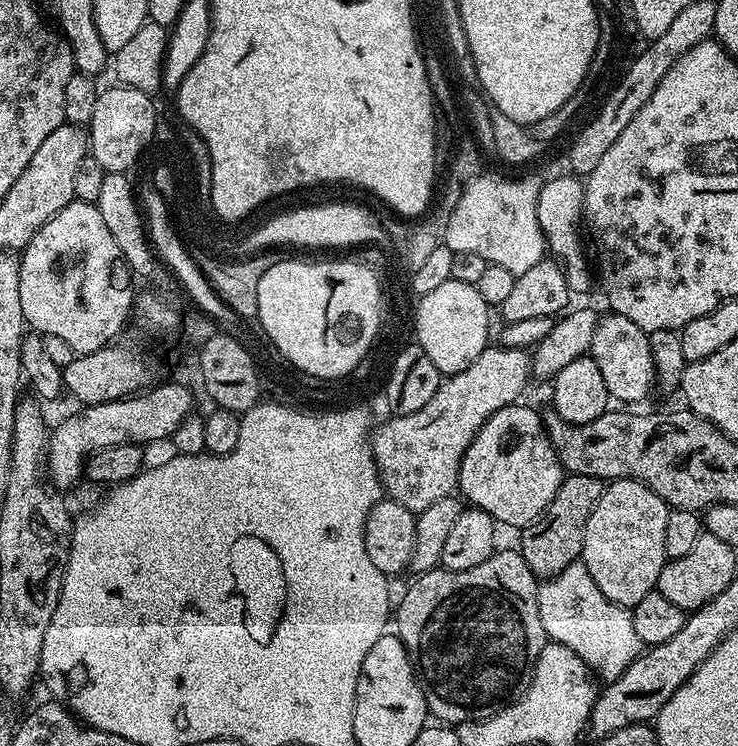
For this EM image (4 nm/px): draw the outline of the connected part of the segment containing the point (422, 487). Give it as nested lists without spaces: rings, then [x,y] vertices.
[[[489,346],[485,348],[466,370],[441,379],[438,390],[422,410],[414,410],[414,414],[405,416],[393,415],[380,429],[371,433],[372,456],[376,460],[376,469],[380,475],[383,491],[393,500],[397,500],[406,510],[419,514],[426,506],[434,506],[434,502],[442,502],[442,498],[453,495],[460,482],[460,463],[464,451],[474,442],[478,430],[498,410],[517,403],[532,376],[532,358],[525,349],[505,346]]]

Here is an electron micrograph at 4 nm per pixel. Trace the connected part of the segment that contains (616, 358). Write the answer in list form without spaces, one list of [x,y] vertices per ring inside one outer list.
[[[615,314],[607,315],[601,315],[597,319],[590,355],[594,362],[598,362],[598,370],[602,370],[602,379],[606,381],[606,390],[608,391],[609,397],[613,401],[621,400],[624,403],[621,405],[636,406],[632,404],[646,399],[651,394],[652,387],[657,387],[658,384],[654,358],[652,357],[650,342],[648,341],[648,333],[643,332],[638,326],[634,326],[634,322],[630,322],[630,318]]]

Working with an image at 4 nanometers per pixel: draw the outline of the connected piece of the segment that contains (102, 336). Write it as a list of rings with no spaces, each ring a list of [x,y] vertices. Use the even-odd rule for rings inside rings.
[[[73,198],[67,206],[62,210],[58,210],[58,214],[54,214],[54,218],[50,218],[50,222],[46,222],[46,226],[42,226],[42,230],[38,230],[38,234],[34,234],[32,241],[22,250],[22,255],[20,256],[20,297],[22,298],[22,314],[24,315],[25,325],[44,336],[62,338],[71,346],[73,353],[76,354],[93,352],[99,348],[104,348],[119,337],[116,335],[123,330],[124,323],[127,320],[129,323],[130,317],[133,315],[134,291],[132,292],[132,280],[134,281],[134,276],[124,260],[122,250],[118,250],[118,242],[114,242],[114,234],[110,234],[106,222],[102,222],[102,214],[98,214],[96,205]]]

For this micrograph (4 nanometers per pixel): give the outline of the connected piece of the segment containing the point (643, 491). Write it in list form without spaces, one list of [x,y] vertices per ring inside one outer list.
[[[613,480],[607,485],[598,498],[598,506],[590,514],[590,522],[586,522],[586,538],[582,562],[586,570],[590,570],[590,578],[618,606],[631,609],[646,594],[656,591],[658,574],[662,574],[662,566],[666,563],[666,518],[670,509],[667,502],[654,490],[650,490],[637,480]]]

